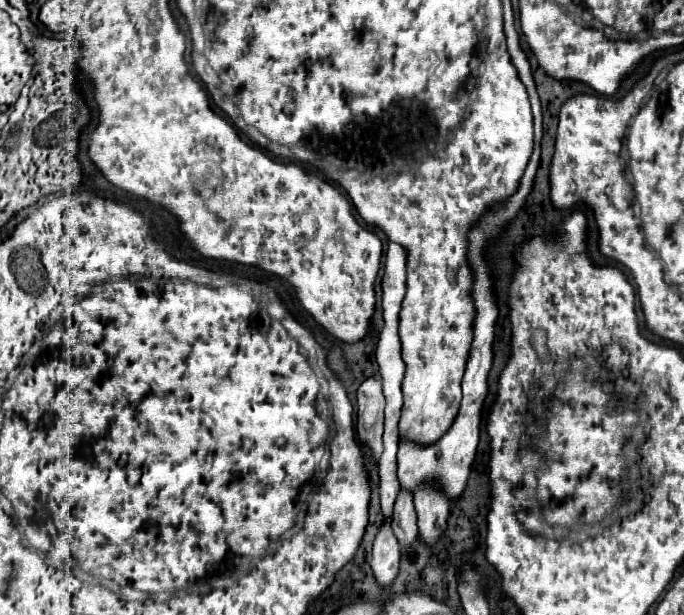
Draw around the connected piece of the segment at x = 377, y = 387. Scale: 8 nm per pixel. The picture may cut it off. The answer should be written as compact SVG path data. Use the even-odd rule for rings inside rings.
M370 377L358 387L358 421L356 431L362 445L372 453L374 463L382 455L382 431L384 431L384 395L380 377Z

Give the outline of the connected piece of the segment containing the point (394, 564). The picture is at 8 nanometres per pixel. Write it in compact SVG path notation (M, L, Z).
M386 519L378 529L378 535L374 539L370 565L374 571L376 583L382 589L388 589L392 585L392 581L398 577L400 545L398 545L398 539L394 537L394 533L390 529L390 519Z

